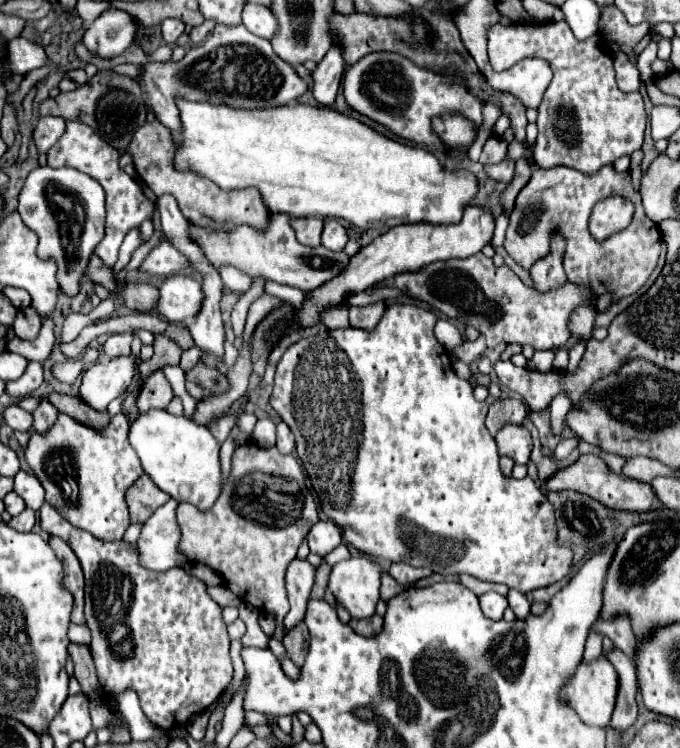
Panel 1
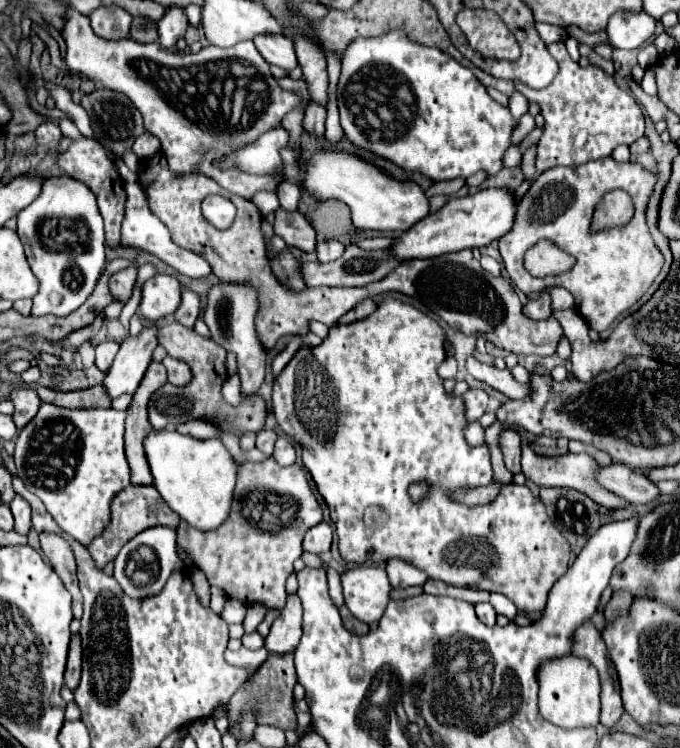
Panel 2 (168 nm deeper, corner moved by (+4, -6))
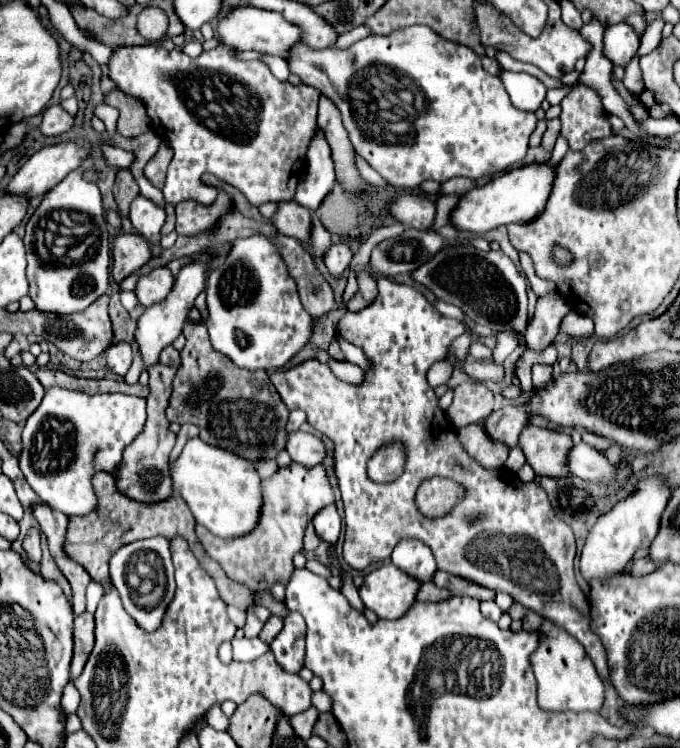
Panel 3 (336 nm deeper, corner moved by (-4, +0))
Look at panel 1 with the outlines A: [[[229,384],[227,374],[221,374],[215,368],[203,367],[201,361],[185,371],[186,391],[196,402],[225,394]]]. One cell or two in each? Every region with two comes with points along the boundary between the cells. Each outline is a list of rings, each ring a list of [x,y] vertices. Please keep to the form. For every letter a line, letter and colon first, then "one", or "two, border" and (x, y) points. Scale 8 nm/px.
A: one

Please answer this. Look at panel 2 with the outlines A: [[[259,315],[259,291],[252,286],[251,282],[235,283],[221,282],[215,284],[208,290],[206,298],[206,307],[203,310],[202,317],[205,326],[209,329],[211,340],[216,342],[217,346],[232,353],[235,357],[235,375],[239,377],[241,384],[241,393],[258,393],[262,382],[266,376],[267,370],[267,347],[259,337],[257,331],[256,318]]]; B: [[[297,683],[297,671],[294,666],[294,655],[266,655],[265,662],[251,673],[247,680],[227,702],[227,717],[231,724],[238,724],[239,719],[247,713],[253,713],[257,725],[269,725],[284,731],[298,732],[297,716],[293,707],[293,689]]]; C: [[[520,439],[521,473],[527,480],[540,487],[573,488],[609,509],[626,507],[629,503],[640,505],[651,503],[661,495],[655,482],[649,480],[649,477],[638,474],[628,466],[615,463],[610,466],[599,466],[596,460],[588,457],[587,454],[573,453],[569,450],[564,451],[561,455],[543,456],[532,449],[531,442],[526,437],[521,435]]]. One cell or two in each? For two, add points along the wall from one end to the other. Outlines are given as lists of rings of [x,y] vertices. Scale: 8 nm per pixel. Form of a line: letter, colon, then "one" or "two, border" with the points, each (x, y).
A: one
B: one
C: two, border (599, 466), (593, 470), (592, 478), (602, 488), (622, 497), (628, 503)

